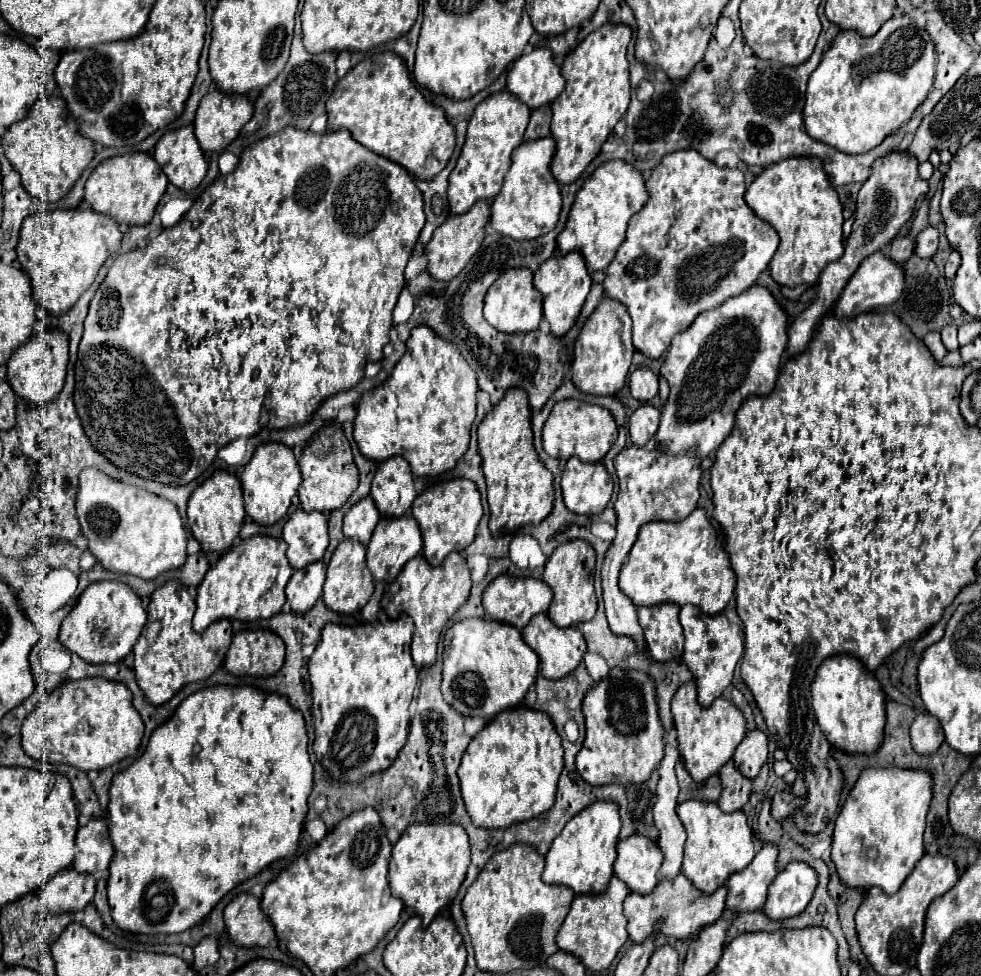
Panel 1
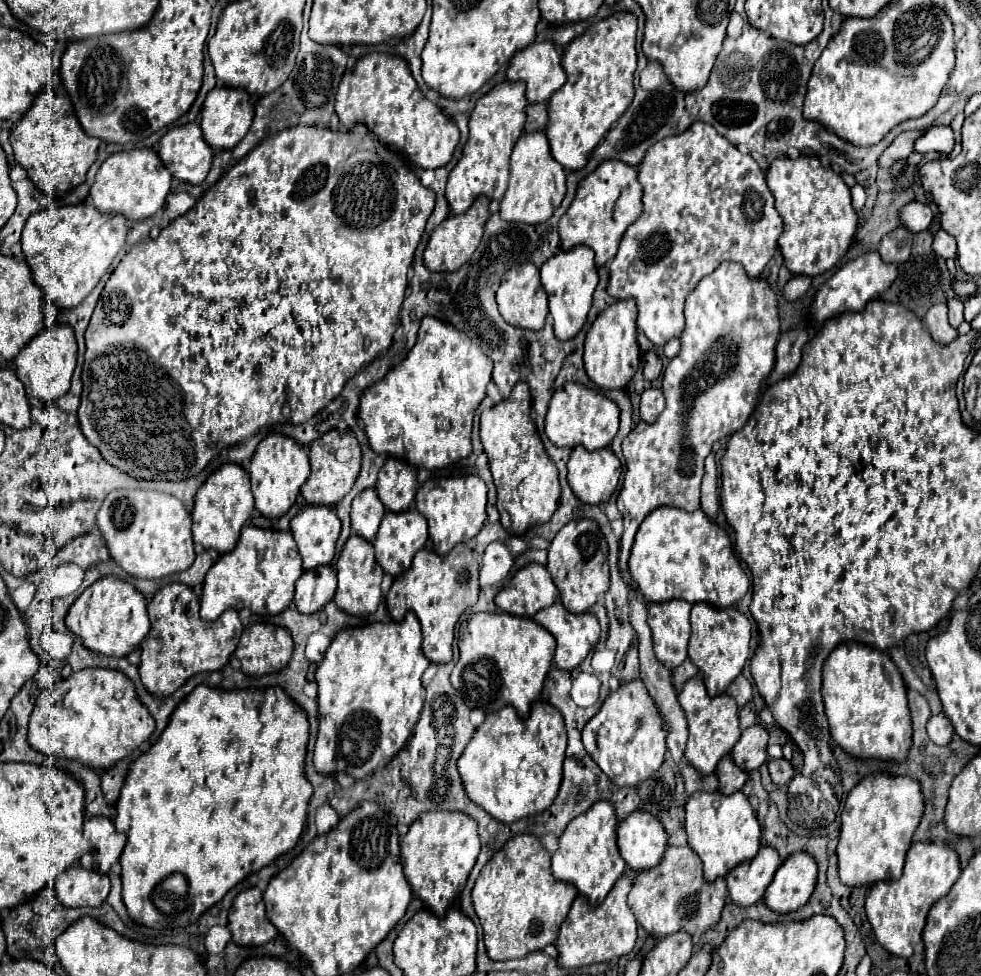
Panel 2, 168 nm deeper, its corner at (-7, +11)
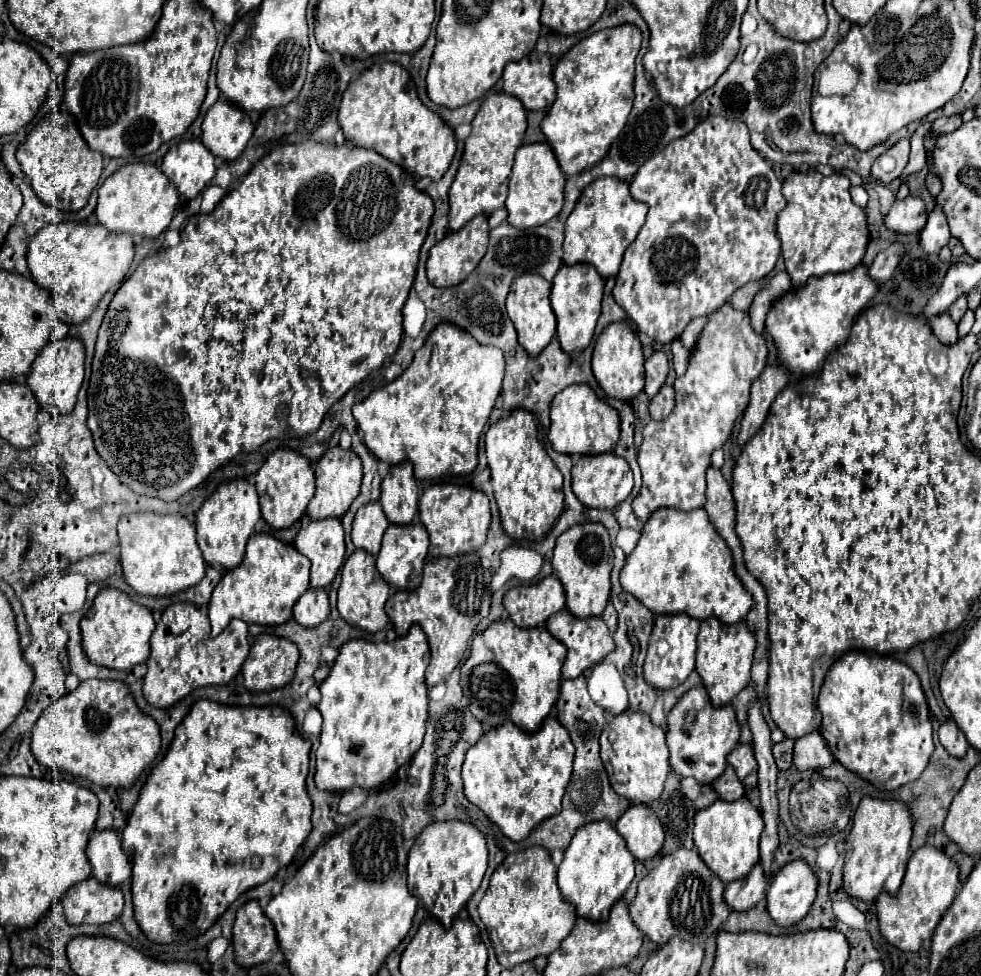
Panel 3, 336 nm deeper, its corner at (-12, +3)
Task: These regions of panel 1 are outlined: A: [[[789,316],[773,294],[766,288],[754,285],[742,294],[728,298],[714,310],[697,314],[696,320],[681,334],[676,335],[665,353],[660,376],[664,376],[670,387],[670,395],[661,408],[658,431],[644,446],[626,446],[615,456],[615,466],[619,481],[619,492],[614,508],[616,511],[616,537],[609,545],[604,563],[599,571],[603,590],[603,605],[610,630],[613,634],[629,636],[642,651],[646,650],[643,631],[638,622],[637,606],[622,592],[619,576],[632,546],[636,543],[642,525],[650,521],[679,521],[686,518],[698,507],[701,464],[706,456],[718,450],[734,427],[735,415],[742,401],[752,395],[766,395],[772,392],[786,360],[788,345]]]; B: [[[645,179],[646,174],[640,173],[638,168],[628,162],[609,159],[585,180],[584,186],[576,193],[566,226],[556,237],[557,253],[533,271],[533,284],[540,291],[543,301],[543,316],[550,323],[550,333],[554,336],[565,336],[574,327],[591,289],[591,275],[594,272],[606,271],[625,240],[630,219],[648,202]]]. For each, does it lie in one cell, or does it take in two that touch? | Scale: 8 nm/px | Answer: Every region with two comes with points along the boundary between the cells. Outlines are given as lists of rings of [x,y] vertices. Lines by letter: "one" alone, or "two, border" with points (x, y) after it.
A: one
B: two, border (557, 253), (578, 251), (583, 256), (587, 272), (590, 275)

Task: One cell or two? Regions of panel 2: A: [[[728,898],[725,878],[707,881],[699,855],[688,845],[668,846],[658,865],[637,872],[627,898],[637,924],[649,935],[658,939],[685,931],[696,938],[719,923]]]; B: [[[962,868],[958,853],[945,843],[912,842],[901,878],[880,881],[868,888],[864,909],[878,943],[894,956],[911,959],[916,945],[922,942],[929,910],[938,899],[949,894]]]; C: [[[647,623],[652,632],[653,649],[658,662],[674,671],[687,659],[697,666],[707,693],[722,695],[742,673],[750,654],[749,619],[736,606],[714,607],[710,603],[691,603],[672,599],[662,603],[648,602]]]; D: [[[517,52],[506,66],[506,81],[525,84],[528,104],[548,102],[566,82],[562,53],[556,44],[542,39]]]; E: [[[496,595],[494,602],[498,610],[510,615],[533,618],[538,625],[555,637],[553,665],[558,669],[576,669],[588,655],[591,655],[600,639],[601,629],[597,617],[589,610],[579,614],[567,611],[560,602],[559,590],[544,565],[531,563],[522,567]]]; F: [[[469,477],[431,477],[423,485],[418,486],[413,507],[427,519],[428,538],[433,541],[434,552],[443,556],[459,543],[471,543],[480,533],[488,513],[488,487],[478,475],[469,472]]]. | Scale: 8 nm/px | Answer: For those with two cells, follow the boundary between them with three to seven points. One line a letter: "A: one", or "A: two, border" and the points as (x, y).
A: one
B: one
C: two, border (692, 606), (689, 611), (691, 628), (687, 644), (688, 656)
D: one
E: two, border (559, 600), (544, 606), (531, 617)
F: one

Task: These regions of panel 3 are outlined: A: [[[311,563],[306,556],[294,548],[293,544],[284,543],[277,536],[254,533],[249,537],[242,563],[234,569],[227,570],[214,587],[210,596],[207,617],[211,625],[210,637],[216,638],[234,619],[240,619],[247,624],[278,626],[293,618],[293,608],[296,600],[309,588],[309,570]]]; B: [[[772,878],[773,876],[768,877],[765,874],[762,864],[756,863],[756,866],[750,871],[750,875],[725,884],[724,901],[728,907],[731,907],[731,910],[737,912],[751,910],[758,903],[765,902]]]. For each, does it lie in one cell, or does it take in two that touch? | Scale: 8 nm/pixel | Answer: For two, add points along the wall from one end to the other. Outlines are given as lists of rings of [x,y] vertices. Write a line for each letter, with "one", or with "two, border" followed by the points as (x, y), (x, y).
A: one
B: one

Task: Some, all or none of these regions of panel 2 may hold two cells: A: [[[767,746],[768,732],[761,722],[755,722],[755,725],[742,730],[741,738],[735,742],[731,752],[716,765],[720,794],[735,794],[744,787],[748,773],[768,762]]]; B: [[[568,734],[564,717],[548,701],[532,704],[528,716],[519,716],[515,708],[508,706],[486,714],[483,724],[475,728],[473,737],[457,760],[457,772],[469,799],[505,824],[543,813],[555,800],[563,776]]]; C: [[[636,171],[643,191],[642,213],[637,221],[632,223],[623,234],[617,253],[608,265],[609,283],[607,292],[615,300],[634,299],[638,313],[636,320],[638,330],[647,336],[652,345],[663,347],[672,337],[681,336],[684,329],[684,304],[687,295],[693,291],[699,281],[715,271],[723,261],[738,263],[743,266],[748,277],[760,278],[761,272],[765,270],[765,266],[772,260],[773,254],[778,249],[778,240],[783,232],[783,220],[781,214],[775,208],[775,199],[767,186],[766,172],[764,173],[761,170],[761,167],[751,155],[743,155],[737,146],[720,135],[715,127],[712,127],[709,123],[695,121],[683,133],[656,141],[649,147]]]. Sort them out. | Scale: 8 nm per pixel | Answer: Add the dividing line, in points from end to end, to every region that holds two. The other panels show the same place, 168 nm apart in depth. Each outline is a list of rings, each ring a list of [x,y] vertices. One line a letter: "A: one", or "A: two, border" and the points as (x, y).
A: two, border (728, 753), (730, 758), (747, 774)
B: one
C: one

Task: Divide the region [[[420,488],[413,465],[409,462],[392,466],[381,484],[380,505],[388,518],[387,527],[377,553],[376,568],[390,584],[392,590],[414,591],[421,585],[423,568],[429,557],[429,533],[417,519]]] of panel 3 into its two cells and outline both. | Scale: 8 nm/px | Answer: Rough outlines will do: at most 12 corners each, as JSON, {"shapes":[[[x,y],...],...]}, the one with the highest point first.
{"shapes":[[[412,463],[392,466],[379,500],[389,524],[413,523],[419,482]],[[389,524],[376,568],[392,590],[421,585],[429,533]]]}

